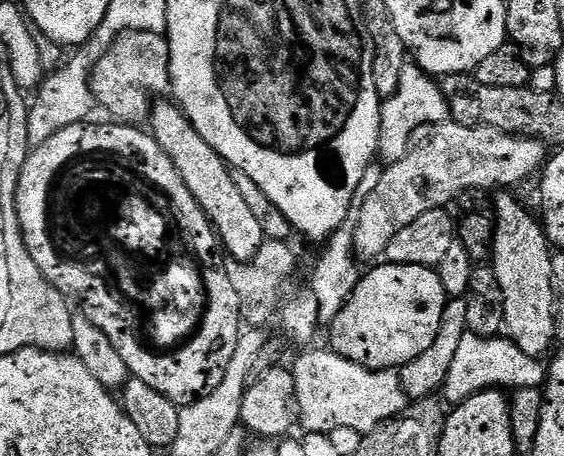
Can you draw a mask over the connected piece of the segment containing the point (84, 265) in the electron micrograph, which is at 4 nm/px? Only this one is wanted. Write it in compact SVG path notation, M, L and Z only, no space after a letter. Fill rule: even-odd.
M117 121L94 122L77 123L68 129L60 129L56 137L33 148L26 156L26 164L18 175L16 188L18 224L22 227L26 248L44 274L58 271L58 275L50 278L50 282L74 301L94 299L94 291L111 295L111 291L106 291L107 280L102 277L112 276L109 282L114 291L118 291L118 287L126 291L126 323L119 319L118 327L111 331L111 334L116 335L112 343L122 343L124 346L119 353L120 357L124 357L124 365L128 365L131 376L144 381L144 385L152 385L156 393L164 393L164 397L168 397L173 403L194 403L214 391L220 381L224 381L225 366L230 362L233 346L244 327L240 297L236 297L236 289L232 289L232 281L226 270L214 269L212 261L214 247L216 251L216 239L211 234L210 224L202 217L187 219L187 211L195 208L194 198L192 193L188 193L188 185L180 181L180 173L176 173L176 169L170 166L168 153L160 149L154 136L138 125ZM82 151L102 151L102 155L106 155L106 163L110 163L110 155L114 155L114 179L118 179L118 163L122 163L122 167L130 167L130 219L114 219L114 227L101 227L98 235L82 235L86 243L78 243L78 251L62 251L62 255L54 259L54 267L50 267L50 255L53 252L50 251L52 244L49 239L54 239L50 231L58 231L58 227L45 227L43 207L46 206L48 185L55 169L61 163L66 163L70 155L82 155ZM32 199L37 203L33 211ZM98 275L106 276L98 279Z

